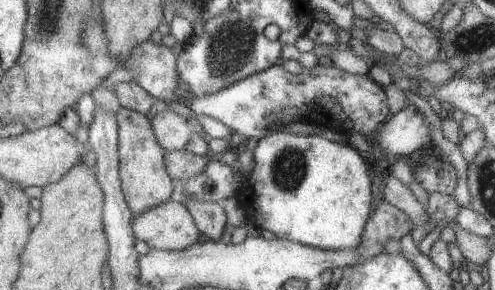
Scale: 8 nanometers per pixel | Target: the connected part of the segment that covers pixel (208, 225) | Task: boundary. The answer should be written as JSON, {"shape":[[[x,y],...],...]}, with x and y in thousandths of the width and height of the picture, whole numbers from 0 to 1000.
{"shape":[[[388,686],[378,717],[404,803],[430,831],[446,828],[459,772],[455,717],[446,697]]]}

